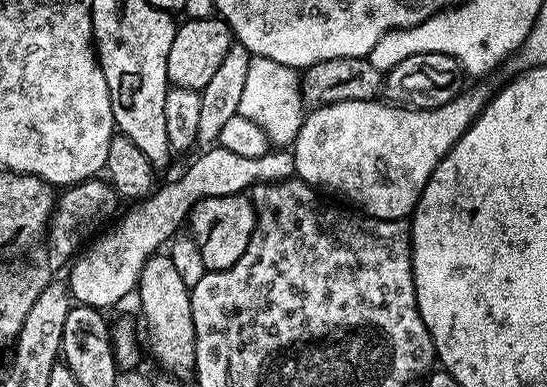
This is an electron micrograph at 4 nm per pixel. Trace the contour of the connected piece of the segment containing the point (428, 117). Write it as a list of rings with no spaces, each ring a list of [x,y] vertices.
[[[484,81],[477,87],[461,90],[446,105],[437,107],[402,107],[379,98],[366,101],[338,101],[320,103],[304,116],[304,124],[298,129],[298,137],[290,144],[295,178],[316,188],[325,196],[337,195],[345,204],[359,209],[374,219],[407,220],[416,210],[416,202],[428,184],[434,169],[446,157],[448,150],[466,133],[466,129],[490,102],[494,91]]]

